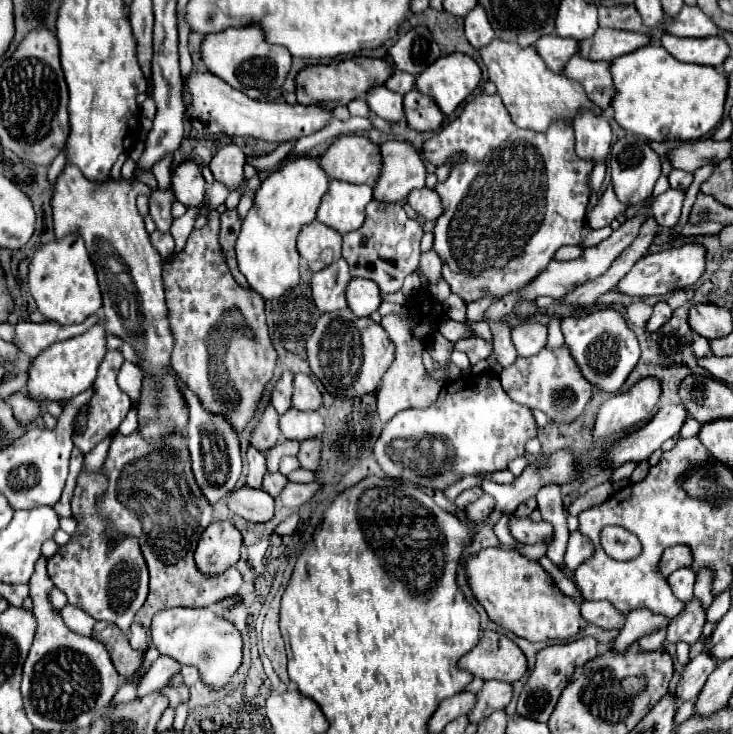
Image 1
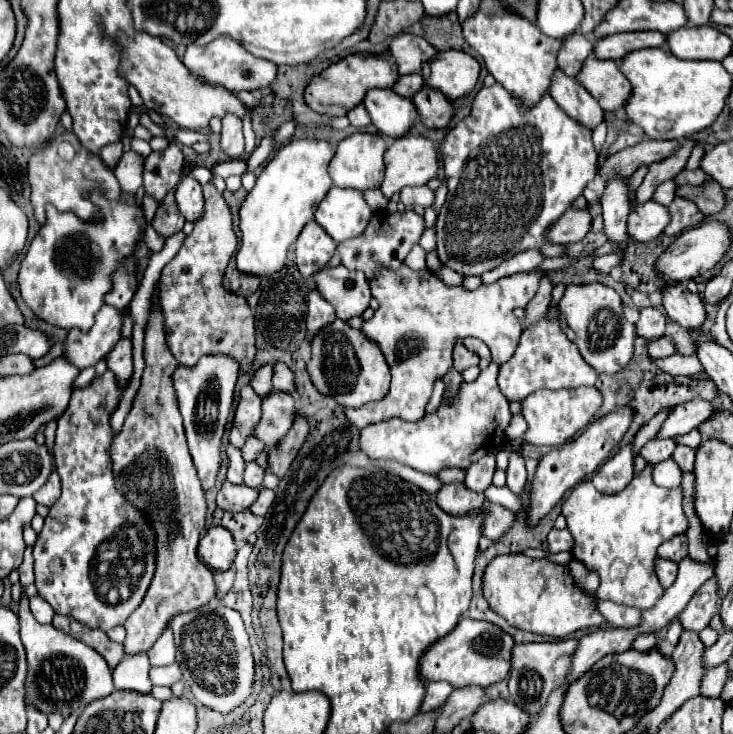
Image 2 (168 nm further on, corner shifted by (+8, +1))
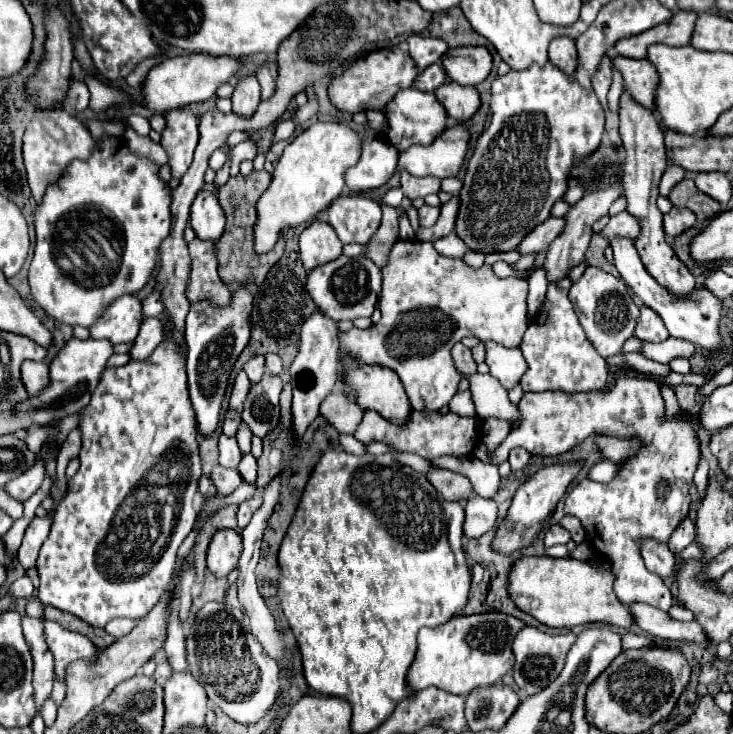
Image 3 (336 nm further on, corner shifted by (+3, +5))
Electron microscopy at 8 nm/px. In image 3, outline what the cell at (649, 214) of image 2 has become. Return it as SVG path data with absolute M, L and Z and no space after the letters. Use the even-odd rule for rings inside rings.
M621 212L609 220L609 224L599 232L607 242L613 238L635 238L639 236L639 220L629 216L629 212Z

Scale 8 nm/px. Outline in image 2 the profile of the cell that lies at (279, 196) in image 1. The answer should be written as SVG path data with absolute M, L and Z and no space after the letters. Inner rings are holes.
M294 140L282 146L268 162L240 208L242 244L236 252L240 272L268 278L284 268L288 248L296 242L300 230L314 218L316 202L320 202L332 186L328 176L328 162L332 156L334 148L328 142Z

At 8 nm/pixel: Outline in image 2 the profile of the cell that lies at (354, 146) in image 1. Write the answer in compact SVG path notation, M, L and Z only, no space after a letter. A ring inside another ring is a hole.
M354 132L352 136L344 138L338 148L336 154L328 166L330 176L334 186L340 188L356 188L360 192L370 190L370 188L378 188L382 178L384 178L384 162L382 162L382 154L388 148L388 140L384 140L384 136L378 134L366 134L366 132Z

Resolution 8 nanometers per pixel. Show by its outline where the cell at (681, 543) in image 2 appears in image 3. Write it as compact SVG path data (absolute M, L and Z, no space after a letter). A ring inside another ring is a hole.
M687 516L687 518L677 526L677 530L673 532L673 536L669 538L667 546L669 546L669 550L671 550L673 554L677 554L677 552L681 552L683 548L687 548L693 540L695 540L695 524L693 524L693 520Z

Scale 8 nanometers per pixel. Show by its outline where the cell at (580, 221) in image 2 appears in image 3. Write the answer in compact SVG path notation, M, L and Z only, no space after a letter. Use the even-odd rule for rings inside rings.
M549 218L545 220L545 224L539 224L537 228L533 228L533 232L529 232L529 236L525 236L525 240L521 240L519 248L515 250L523 256L543 252L561 234L563 226L565 226L563 218Z

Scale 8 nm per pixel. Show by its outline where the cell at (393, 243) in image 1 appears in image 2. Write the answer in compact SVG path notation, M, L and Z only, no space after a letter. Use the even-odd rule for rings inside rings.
M376 210L368 220L366 230L352 240L340 242L336 252L342 260L342 266L346 266L348 270L364 272L366 280L370 282L384 268L400 268L400 264L404 262L404 258L408 256L412 246L418 244L422 232L424 232L424 218L412 210L404 210L404 212Z

